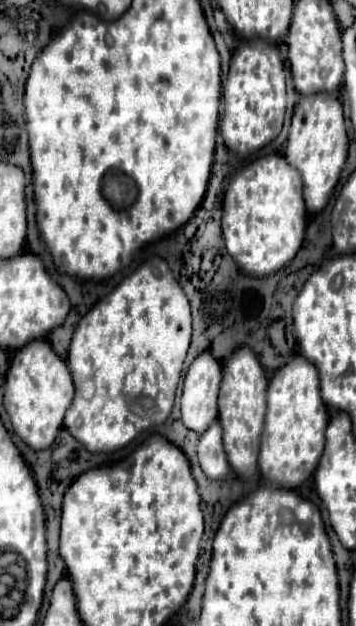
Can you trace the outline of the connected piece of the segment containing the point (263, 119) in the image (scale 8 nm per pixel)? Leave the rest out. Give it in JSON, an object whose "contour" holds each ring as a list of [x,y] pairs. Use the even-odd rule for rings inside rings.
{"contour":[[[243,42],[231,56],[231,68],[225,82],[225,112],[221,120],[221,138],[239,158],[279,136],[285,116],[285,66],[277,46],[269,42]]]}

